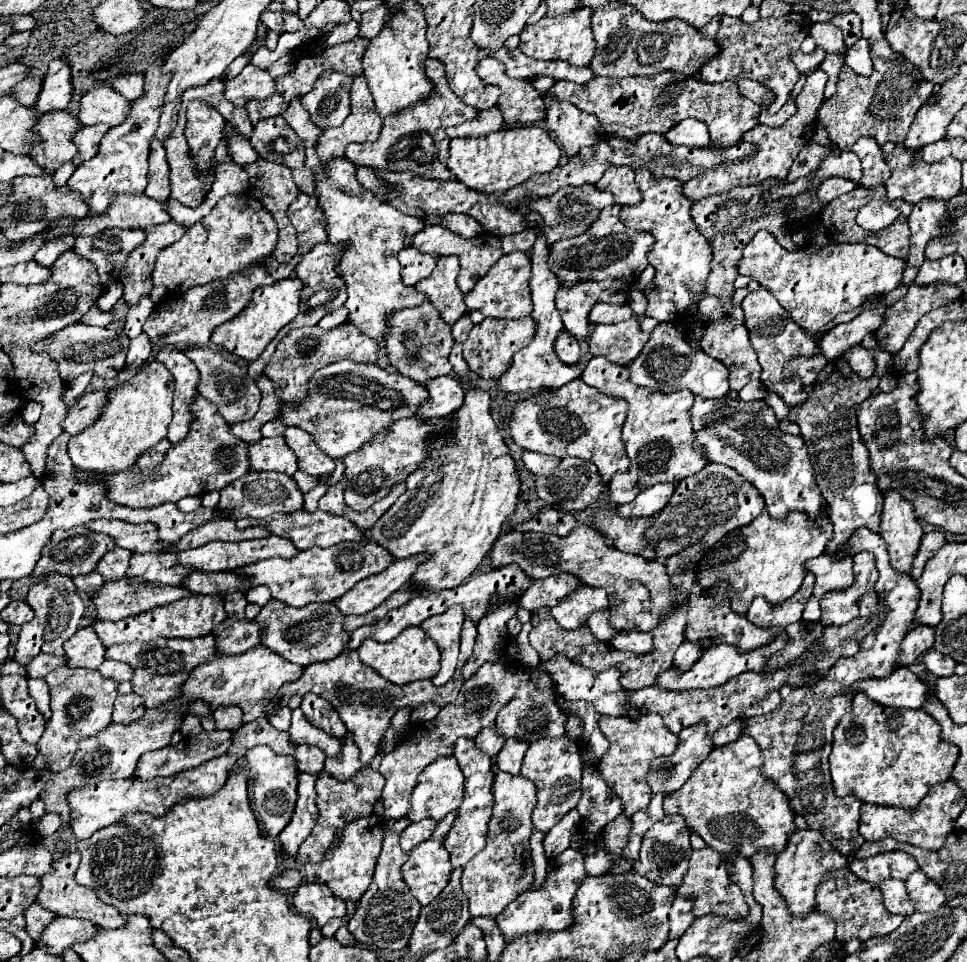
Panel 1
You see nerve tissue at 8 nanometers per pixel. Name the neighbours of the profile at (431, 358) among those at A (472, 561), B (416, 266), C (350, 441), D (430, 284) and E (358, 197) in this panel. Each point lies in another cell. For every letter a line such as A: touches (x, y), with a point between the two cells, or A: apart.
A: touches (449, 361)
B: apart
C: touches (410, 378)
D: touches (438, 313)
E: touches (397, 310)

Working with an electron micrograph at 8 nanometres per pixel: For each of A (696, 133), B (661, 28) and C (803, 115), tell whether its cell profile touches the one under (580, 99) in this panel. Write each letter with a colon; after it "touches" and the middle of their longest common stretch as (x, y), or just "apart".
A: touches (694, 119)
B: touches (646, 76)
C: touches (748, 131)

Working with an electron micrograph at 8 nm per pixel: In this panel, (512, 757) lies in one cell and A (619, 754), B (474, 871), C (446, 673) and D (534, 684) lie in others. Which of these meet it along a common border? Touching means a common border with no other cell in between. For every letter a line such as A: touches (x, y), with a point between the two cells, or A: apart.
A: apart
B: touches (509, 773)
C: apart
D: touches (518, 739)

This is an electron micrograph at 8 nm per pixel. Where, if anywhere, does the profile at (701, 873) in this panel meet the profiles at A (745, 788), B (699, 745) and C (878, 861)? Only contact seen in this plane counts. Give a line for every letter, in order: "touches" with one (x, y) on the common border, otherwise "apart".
A: touches (713, 848)
B: apart
C: apart

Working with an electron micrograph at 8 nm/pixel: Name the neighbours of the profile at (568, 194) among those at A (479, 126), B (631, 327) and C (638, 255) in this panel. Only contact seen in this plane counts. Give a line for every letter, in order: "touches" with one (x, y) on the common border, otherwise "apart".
A: apart
B: apart
C: touches (590, 225)

